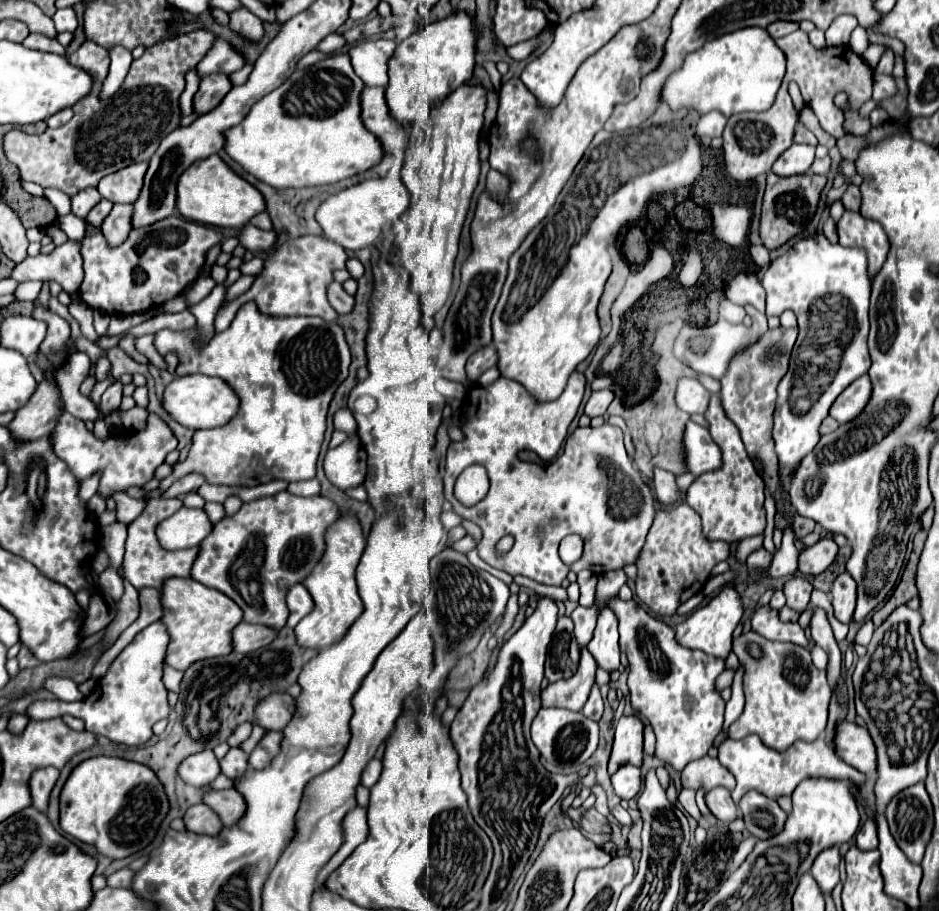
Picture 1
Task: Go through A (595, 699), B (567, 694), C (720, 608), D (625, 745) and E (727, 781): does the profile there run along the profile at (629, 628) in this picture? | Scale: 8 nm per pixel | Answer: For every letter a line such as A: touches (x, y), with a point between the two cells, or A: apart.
A: apart
B: apart
C: touches (694, 649)
D: touches (639, 717)
E: touches (693, 761)

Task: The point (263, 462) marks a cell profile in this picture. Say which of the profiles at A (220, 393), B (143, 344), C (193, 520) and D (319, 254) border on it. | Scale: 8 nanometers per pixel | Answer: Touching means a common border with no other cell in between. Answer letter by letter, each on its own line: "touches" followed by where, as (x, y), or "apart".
A: touches (226, 383)
B: touches (155, 347)
C: apart
D: touches (272, 314)

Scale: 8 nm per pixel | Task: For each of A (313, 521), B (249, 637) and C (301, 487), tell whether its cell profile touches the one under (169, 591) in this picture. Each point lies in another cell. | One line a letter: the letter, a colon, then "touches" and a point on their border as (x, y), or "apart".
A: touches (222, 593)
B: touches (232, 634)
C: apart

